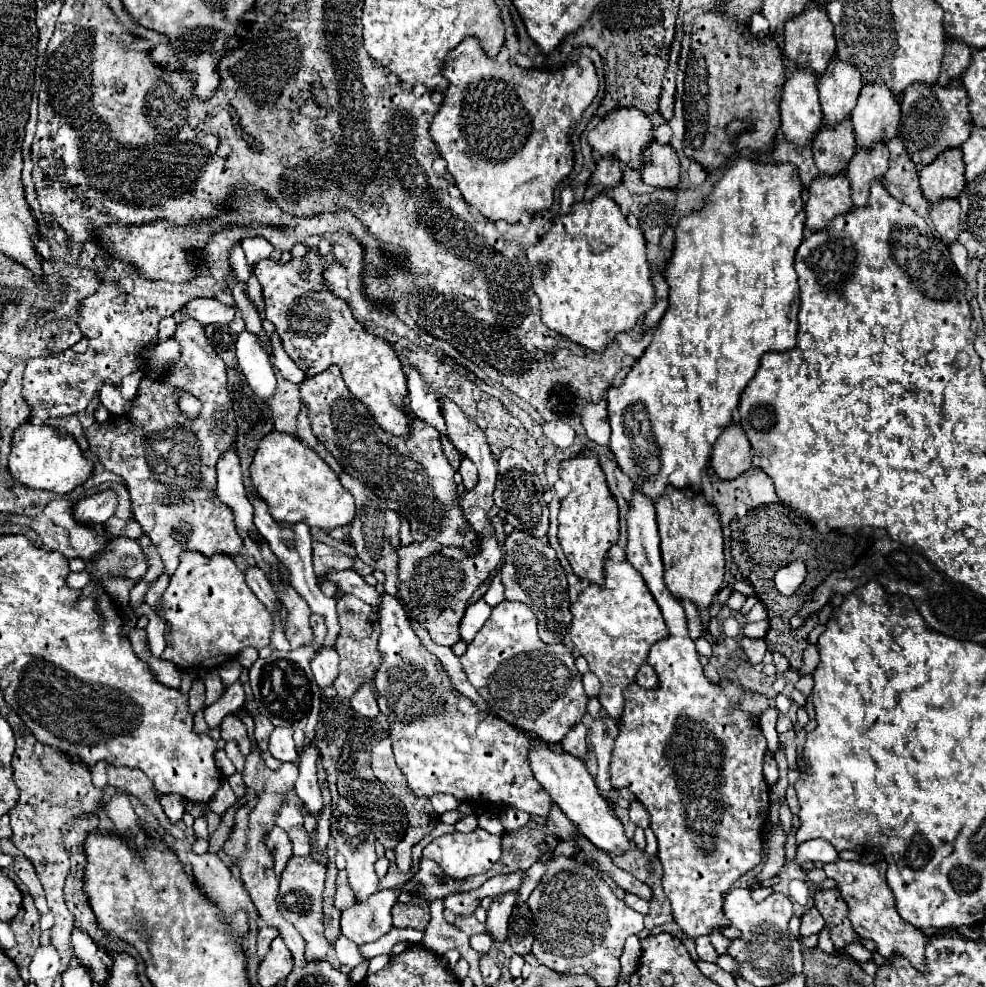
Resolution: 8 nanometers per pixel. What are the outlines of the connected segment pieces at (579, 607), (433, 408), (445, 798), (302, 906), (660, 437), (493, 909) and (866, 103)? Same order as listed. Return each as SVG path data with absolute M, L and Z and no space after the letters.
M606 559L604 583L588 585L570 605L570 613L570 639L602 685L598 701L612 719L620 719L624 705L622 689L636 681L634 675L638 667L646 663L650 647L668 637L660 607L644 585L640 573L628 565L628 561Z
M416 369L408 371L408 409L420 421L438 429L440 435L446 435L446 423L440 413L440 403L436 393L428 389L428 383L416 373Z
M434 795L434 797L430 797L430 801L432 801L434 811L438 815L442 815L446 811L454 811L460 805L460 801L456 797L450 797L450 795Z
M292 855L286 869L280 875L280 893L278 893L278 909L286 921L290 921L300 935L306 939L308 959L322 959L330 945L324 939L324 923L322 923L322 891L324 891L324 875L326 867L316 863L312 857L296 857Z
M738 157L726 171L724 175L716 181L712 193L706 197L704 207L698 211L692 211L690 215L682 217L676 225L676 239L674 239L674 251L666 263L664 279L670 287L670 297L668 297L668 309L664 317L660 319L656 331L652 333L652 343L644 351L644 355L634 363L630 369L628 377L620 387L614 387L608 391L608 421L612 427L612 439L610 439L610 449L622 467L624 473L632 479L634 487L644 489L648 497L654 501L662 495L666 485L672 487L690 487L700 491L700 477L706 469L710 449L718 435L722 433L728 423L732 423L732 411L738 407L740 393L748 385L748 381L754 377L758 363L766 351L788 351L796 345L796 331L798 331L798 309L800 309L800 291L798 291L798 281L796 281L796 271L794 271L794 253L798 245L802 243L804 237L804 223L806 223L806 213L804 213L804 199L802 199L802 183L798 177L798 169L790 163L758 163L746 157Z
M502 893L492 899L492 905L488 909L488 921L486 929L496 941L506 939L508 931L508 919L512 915L512 909L516 905L516 893Z
M870 81L862 87L852 111L856 143L870 147L876 141L896 137L900 123L900 101L884 81Z

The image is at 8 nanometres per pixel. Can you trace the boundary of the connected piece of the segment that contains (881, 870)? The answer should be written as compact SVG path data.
M840 859L834 863L826 863L822 869L828 879L836 881L838 891L848 905L848 919L860 937L872 939L882 957L890 957L892 953L898 953L906 957L912 967L916 969L924 967L924 933L918 927L908 925L908 921L904 921L896 913L896 901L892 897L892 891L886 885L884 861L856 863L856 861Z

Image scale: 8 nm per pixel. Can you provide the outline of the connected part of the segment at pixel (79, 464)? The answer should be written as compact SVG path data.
M24 423L20 425L20 429L16 429L8 461L12 477L22 481L24 485L34 489L48 489L60 495L70 493L72 489L84 485L94 471L94 463L84 457L82 449L78 447L76 439L70 433L66 433L64 429L32 423Z

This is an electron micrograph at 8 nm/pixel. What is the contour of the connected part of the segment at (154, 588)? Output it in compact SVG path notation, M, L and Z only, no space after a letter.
M162 573L150 587L148 587L148 591L146 591L146 597L144 597L144 601L152 607L152 609L156 609L158 607L158 603L160 603L160 593L166 589L166 585L168 585L168 573Z

